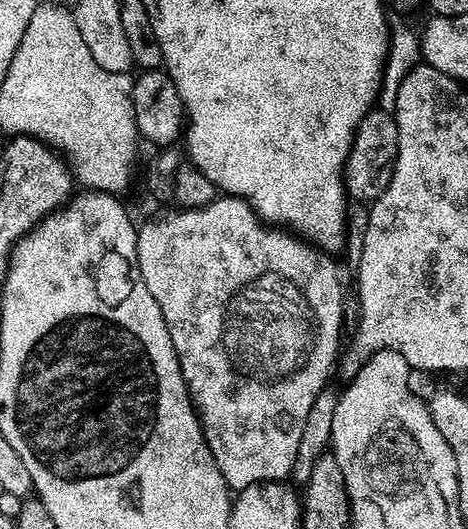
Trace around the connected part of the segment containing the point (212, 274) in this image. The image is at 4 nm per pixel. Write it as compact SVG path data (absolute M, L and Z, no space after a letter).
M216 197L201 208L174 210L138 228L137 261L141 277L145 277L145 285L149 285L149 293L153 293L153 301L157 301L161 317L165 317L169 337L173 337L173 349L177 349L177 361L185 377L187 392L191 395L191 404L199 414L199 424L203 426L203 436L213 453L213 461L217 461L221 477L225 477L228 487L235 493L258 483L286 480L295 464L297 444L301 442L301 432L305 429L305 417L309 409L313 409L313 401L317 401L319 394L328 386L327 378L331 371L333 375L341 351L339 330L343 327L343 283L339 280L339 267L322 247L316 247L314 243L308 243L286 229L263 222L245 199Z

